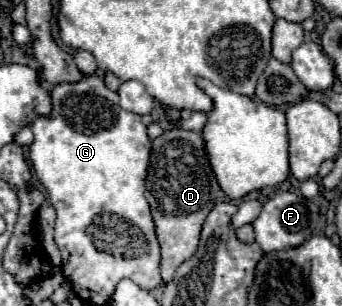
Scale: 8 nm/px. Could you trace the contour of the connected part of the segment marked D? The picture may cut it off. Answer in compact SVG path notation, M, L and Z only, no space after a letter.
M174 127L152 141L150 165L146 175L146 199L150 203L162 253L160 275L164 283L168 283L174 277L176 269L196 253L202 223L210 209L216 205L218 197L220 187L210 169L204 151L204 139L200 133Z

